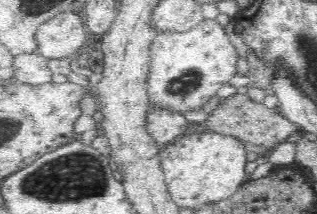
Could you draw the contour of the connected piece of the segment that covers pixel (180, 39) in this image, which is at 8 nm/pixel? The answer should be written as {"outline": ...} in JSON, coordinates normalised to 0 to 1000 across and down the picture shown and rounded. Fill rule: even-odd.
{"outline":[[[647,93],[580,150],[492,150],[467,224],[457,350],[464,509],[514,509],[580,533],[637,509],[656,463],[710,397],[744,332],[751,243],[719,187],[713,140],[681,93]]]}

